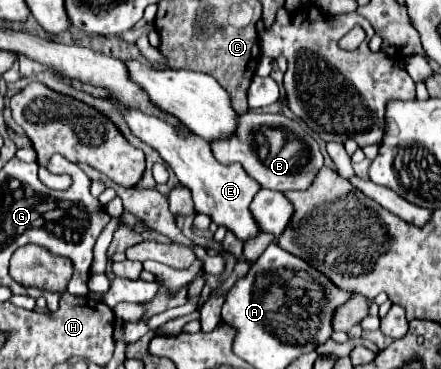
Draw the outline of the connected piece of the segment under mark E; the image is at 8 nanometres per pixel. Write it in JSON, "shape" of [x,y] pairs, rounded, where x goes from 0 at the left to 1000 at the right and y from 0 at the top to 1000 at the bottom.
{"shape":[[[120,192],[120,203],[129,214],[138,214],[143,225],[161,230],[166,241],[175,247],[193,247],[211,263],[224,263],[224,268],[247,268],[265,295],[270,306],[279,312],[279,322],[288,328],[297,360],[306,371],[315,371],[320,382],[329,382],[333,393],[342,393],[365,425],[370,436],[379,436],[379,447],[392,458],[392,469],[401,474],[406,496],[420,501],[429,518],[433,518],[433,534],[438,534],[438,556],[447,566],[447,577],[469,577],[492,610],[510,610],[515,621],[524,621],[546,653],[560,653],[569,642],[578,642],[587,631],[583,621],[583,604],[574,599],[574,583],[565,577],[565,550],[574,545],[574,528],[583,523],[583,512],[592,512],[592,501],[583,501],[583,491],[574,491],[551,458],[546,447],[537,442],[519,442],[519,447],[506,447],[497,442],[478,404],[474,404],[474,388],[456,371],[447,371],[442,360],[424,360],[424,366],[406,366],[401,344],[379,333],[374,322],[356,317],[356,312],[338,312],[338,306],[324,306],[320,295],[311,290],[293,290],[283,285],[270,263],[261,263],[247,241],[238,236],[224,236],[224,230],[211,230],[211,225],[193,225],[193,220],[179,220],[170,209],[156,209],[156,203],[143,203],[134,192]]]}

